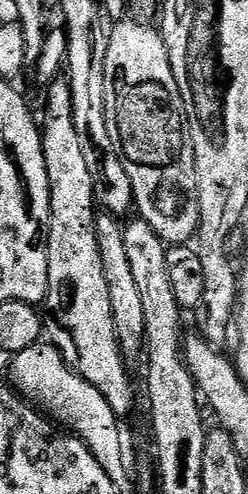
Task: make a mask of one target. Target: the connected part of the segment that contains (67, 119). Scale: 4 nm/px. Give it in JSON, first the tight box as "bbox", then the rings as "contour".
{"bbox":[40,82,133,418],"contour":[[[53,82],[48,85],[49,93],[45,96],[45,121],[40,121],[41,145],[43,146],[43,158],[47,162],[47,178],[49,179],[49,189],[51,190],[51,214],[49,215],[49,295],[47,297],[47,336],[53,347],[58,348],[61,356],[73,371],[81,375],[103,398],[107,398],[107,406],[119,418],[125,418],[125,415],[133,408],[133,384],[129,381],[129,372],[125,369],[127,357],[121,350],[121,344],[117,341],[115,334],[115,322],[111,314],[111,294],[107,294],[107,278],[103,278],[103,258],[99,258],[99,242],[97,241],[97,217],[98,209],[95,207],[95,197],[93,195],[93,171],[91,166],[87,166],[87,158],[83,154],[83,146],[79,146],[79,134],[75,131],[75,118],[73,117],[73,103],[71,102],[71,90],[68,83]]]}

